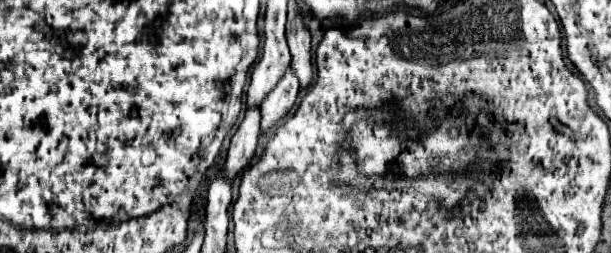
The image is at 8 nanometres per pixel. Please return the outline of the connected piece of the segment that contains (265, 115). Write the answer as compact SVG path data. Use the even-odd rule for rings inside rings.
M288 67L286 73L282 75L282 81L268 93L266 101L262 101L262 105L260 105L262 131L274 127L284 117L288 117L290 109L294 107L294 103L298 99L298 91L300 91L298 77L294 77L292 67Z

